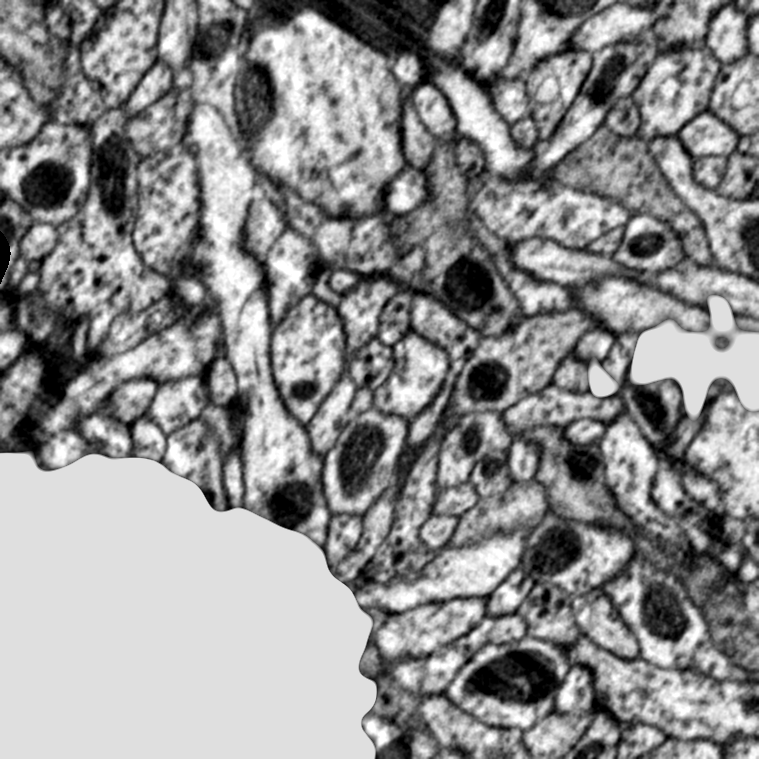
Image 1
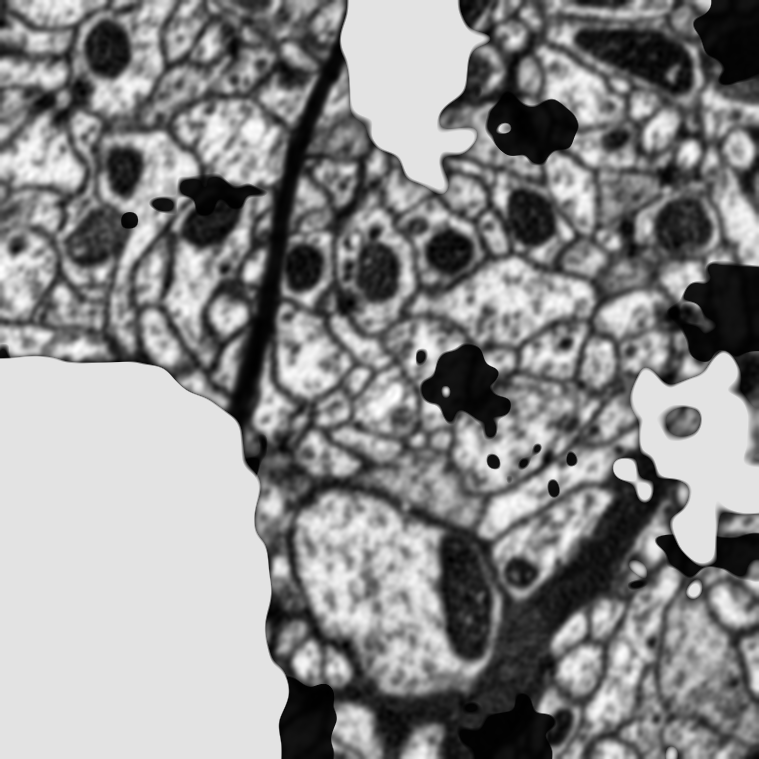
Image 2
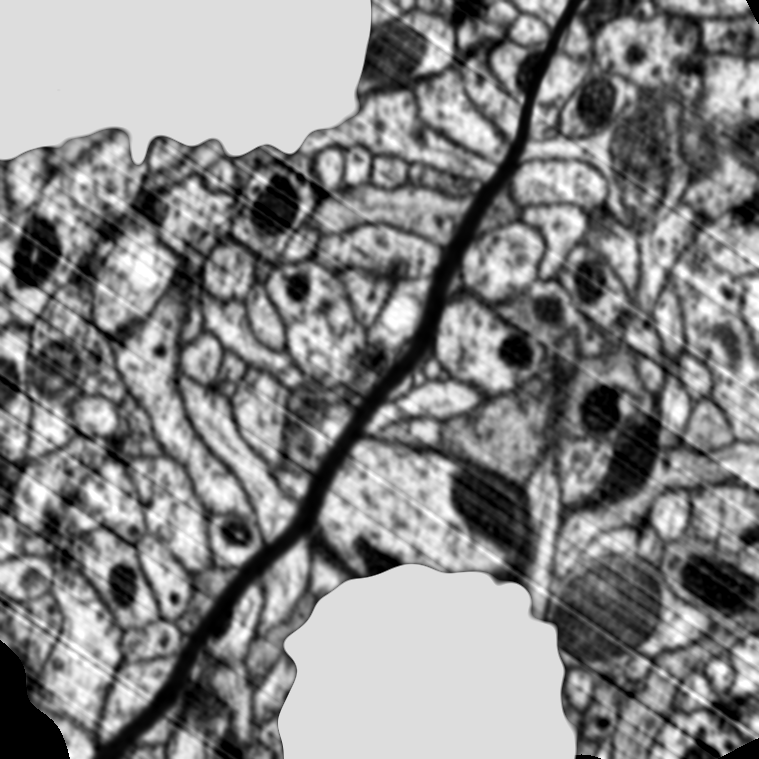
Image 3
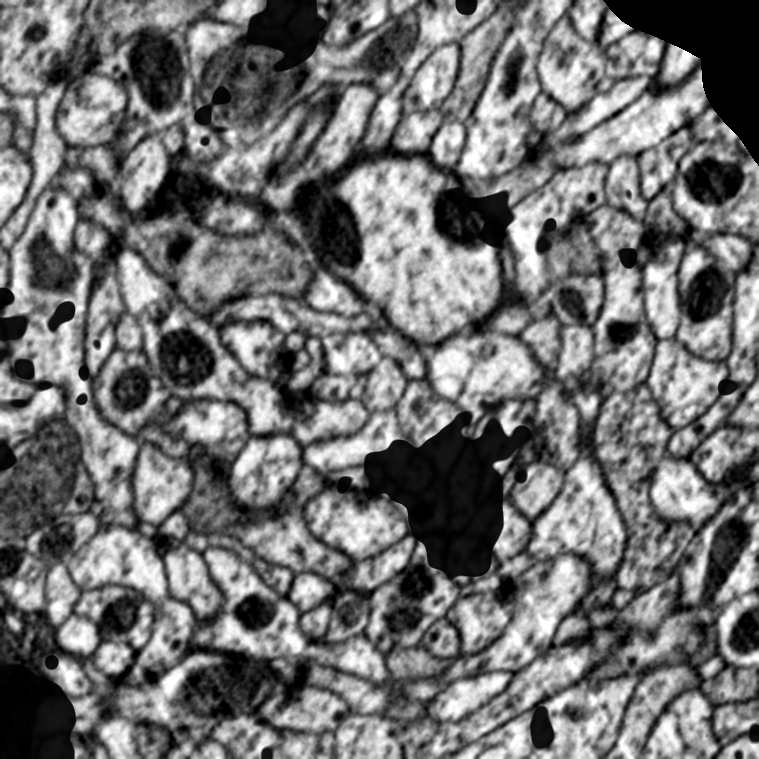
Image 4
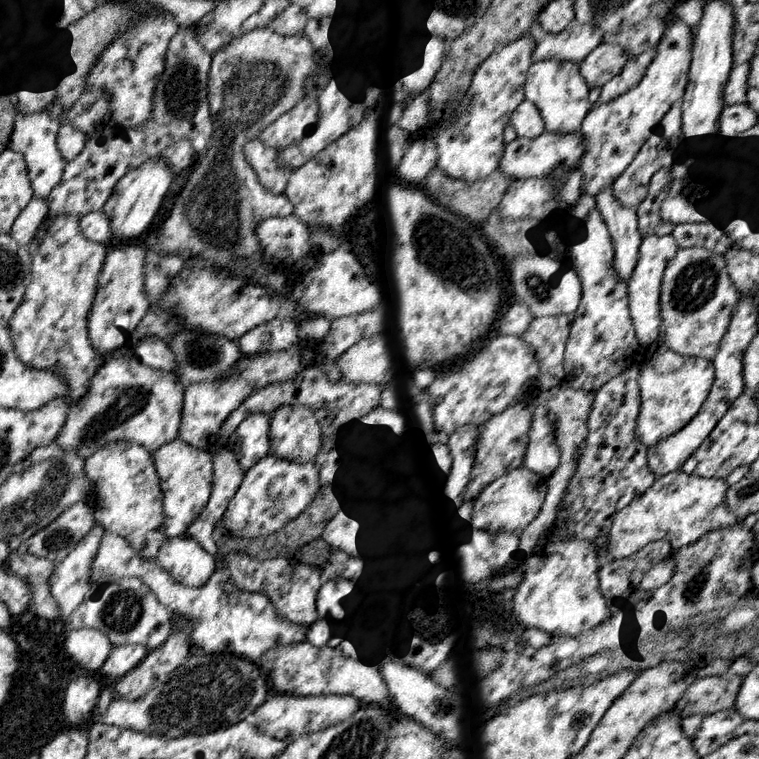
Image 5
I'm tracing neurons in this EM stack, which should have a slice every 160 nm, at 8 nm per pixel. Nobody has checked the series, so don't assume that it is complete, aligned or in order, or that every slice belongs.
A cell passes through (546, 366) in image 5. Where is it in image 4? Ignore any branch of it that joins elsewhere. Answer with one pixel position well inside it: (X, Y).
(544, 336)

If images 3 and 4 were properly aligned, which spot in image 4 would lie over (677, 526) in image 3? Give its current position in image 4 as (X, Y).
(155, 121)

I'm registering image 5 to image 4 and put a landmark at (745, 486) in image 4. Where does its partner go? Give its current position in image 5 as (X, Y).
(733, 487)

